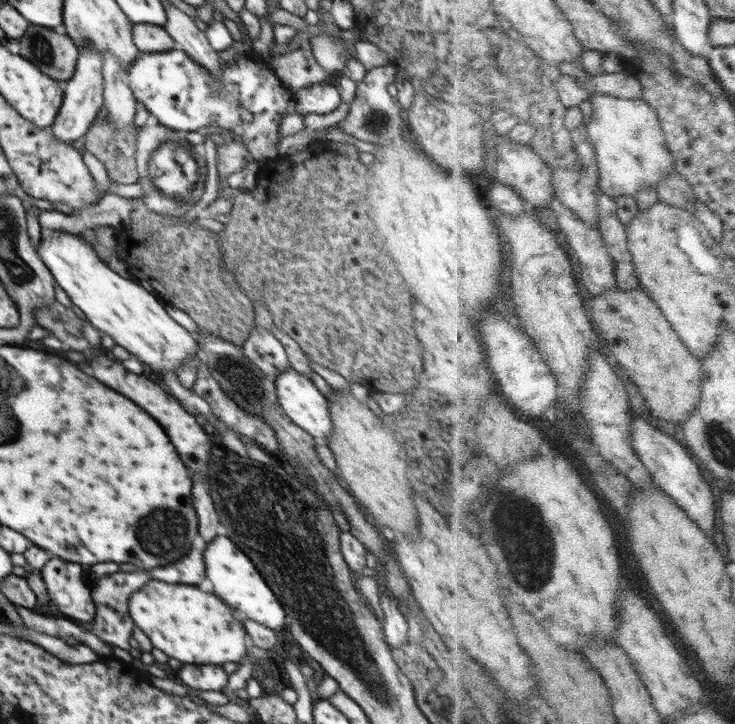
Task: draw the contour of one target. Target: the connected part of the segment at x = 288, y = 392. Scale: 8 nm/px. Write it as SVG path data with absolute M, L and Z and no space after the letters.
M287 368L274 380L274 396L290 417L302 430L312 435L317 442L326 442L333 432L333 424L330 416L329 400L314 385L310 376L298 373L292 368Z

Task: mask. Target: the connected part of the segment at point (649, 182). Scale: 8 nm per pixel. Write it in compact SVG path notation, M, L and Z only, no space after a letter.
M602 92L595 93L591 101L595 113L587 127L600 168L600 178L595 183L598 190L616 200L624 195L634 198L644 188L659 188L665 180L668 182L675 176L677 160L667 143L659 112L648 101L622 99Z

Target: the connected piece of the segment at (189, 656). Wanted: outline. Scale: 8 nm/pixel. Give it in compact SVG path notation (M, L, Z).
M150 580L130 596L128 602L134 624L144 630L152 646L188 664L240 663L247 655L246 631L220 598L186 584L164 584Z

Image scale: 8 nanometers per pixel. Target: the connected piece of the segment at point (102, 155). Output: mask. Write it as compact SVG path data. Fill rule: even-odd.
M102 110L84 136L86 150L93 153L104 164L104 168L112 179L122 185L135 184L139 180L135 159L138 130L140 128L136 127L135 124L116 129L116 125L110 121L107 112Z

